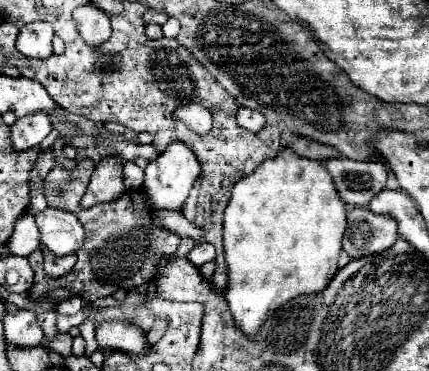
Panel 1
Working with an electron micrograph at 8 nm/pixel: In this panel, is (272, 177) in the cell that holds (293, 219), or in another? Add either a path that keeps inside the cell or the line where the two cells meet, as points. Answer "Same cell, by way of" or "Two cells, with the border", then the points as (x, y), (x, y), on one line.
Same cell, by way of (285, 194)

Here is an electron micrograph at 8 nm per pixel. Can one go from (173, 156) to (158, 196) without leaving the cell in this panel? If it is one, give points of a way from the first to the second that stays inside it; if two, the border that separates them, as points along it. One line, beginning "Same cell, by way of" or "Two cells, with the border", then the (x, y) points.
Same cell, by way of (174, 191)

